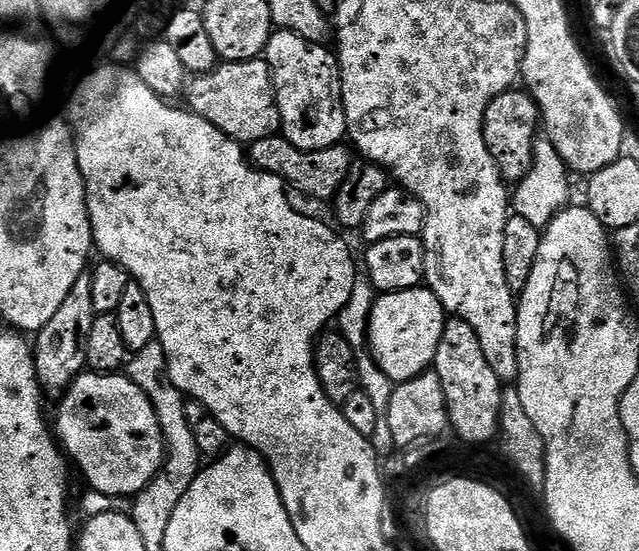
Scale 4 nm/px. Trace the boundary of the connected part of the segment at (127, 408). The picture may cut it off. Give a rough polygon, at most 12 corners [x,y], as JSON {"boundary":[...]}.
{"boundary":[[83,374],[55,435],[88,486],[136,497],[167,458],[128,374]]}

